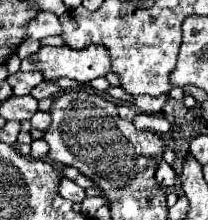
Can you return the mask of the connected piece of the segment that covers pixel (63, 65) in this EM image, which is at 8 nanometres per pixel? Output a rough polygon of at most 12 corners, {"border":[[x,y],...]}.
{"border":[[101,44],[43,46],[21,60],[47,80],[91,82],[111,72]]}

